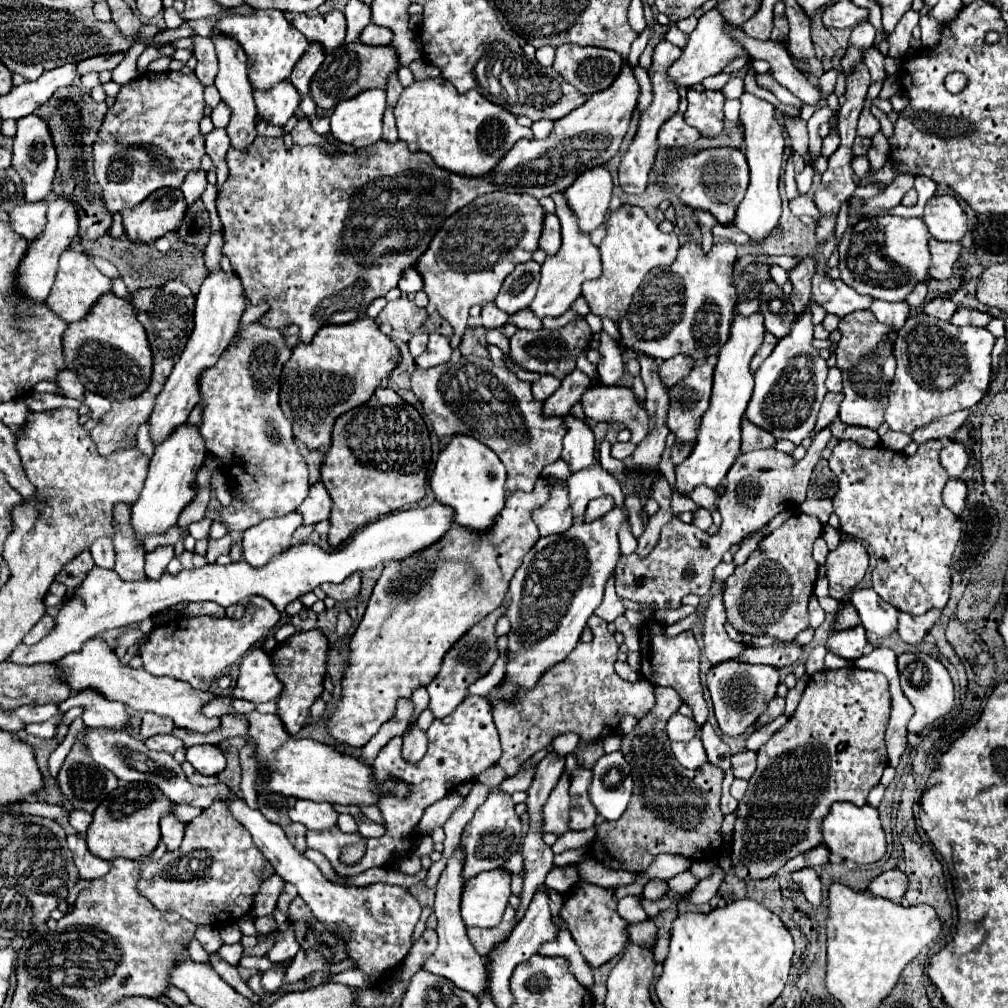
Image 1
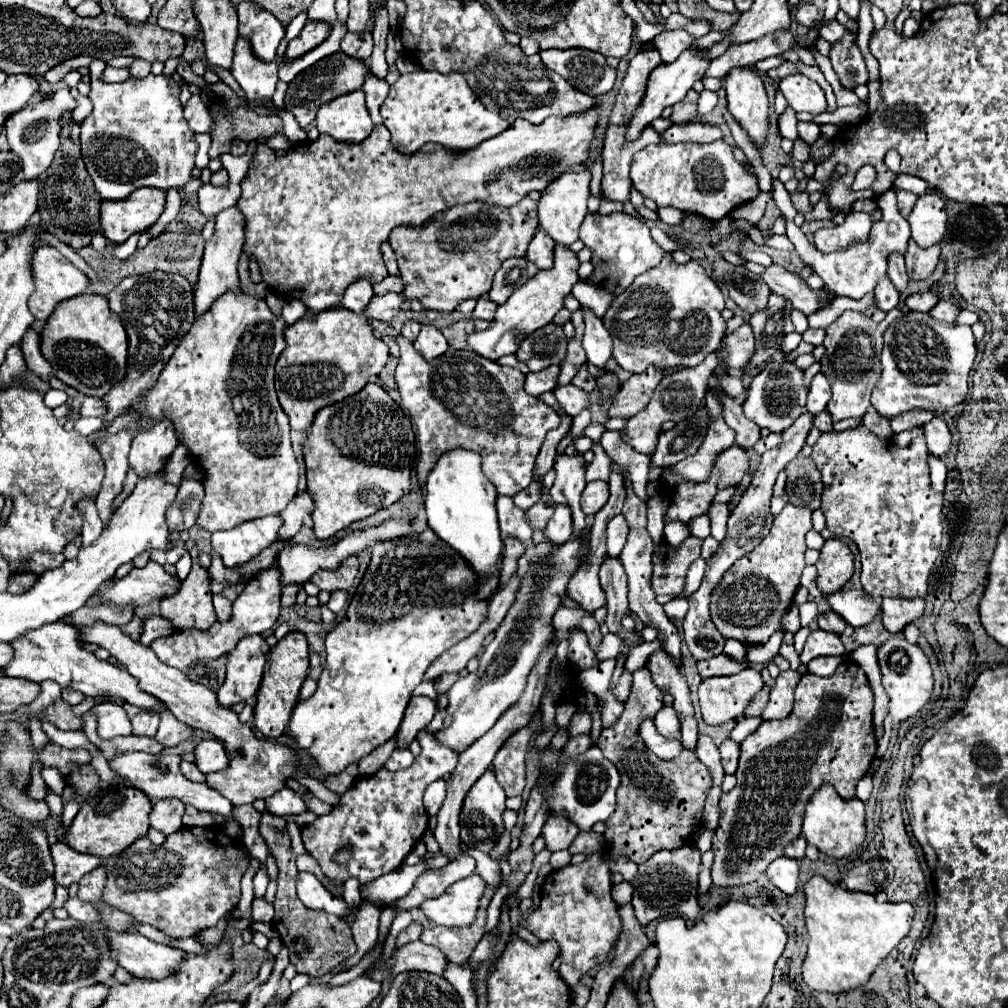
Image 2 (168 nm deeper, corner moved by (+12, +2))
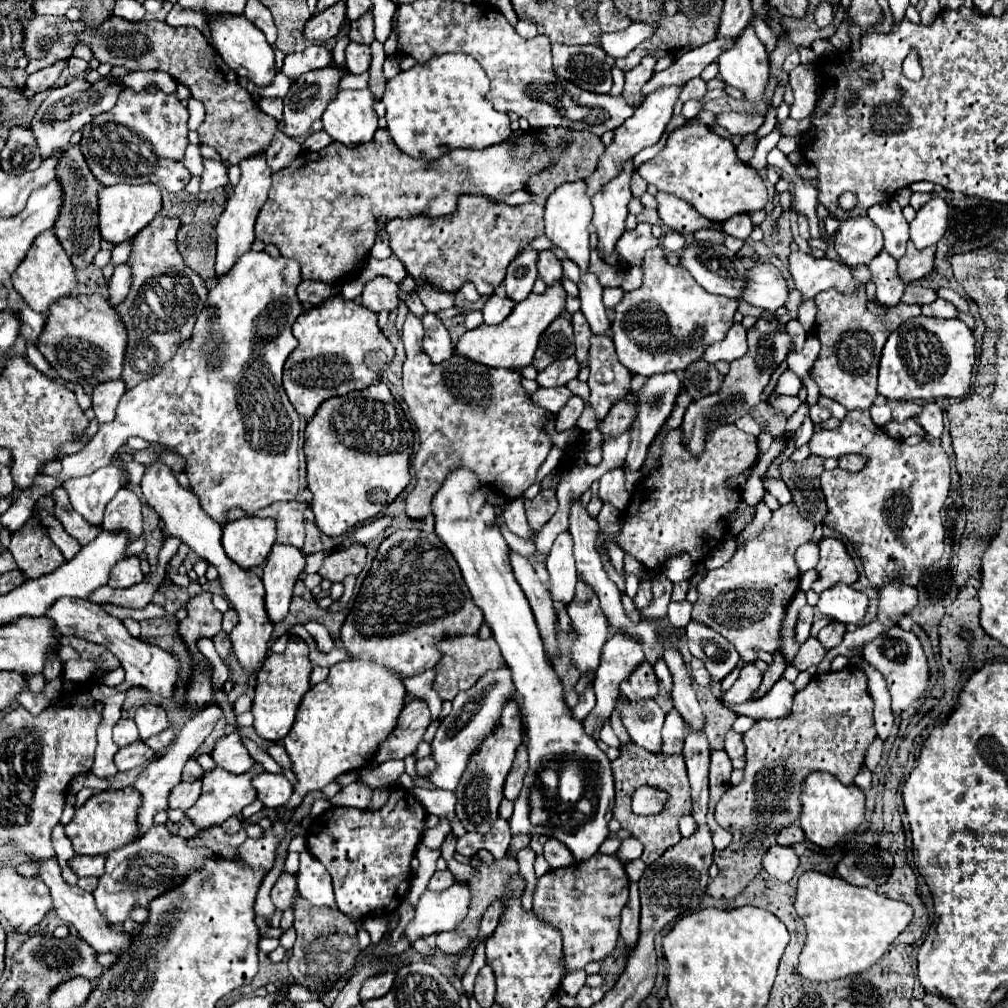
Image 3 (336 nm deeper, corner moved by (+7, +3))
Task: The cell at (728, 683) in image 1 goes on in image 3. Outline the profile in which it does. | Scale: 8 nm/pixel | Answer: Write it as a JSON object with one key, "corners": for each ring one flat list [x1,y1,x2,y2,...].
{"corners":[[745,665,741,669,739,679,733,683,733,687,727,693,723,693,721,703,725,707,733,707,733,705,749,701,749,697,759,689,761,679,763,679,763,673,755,665]]}

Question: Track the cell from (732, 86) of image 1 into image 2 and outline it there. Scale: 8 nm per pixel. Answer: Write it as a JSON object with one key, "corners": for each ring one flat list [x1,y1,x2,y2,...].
{"corners":[[704,90,704,92,700,94,700,98,698,98,698,114,700,114,700,116,708,114,708,112,716,106,716,102,718,102,718,94,712,92,712,90]]}

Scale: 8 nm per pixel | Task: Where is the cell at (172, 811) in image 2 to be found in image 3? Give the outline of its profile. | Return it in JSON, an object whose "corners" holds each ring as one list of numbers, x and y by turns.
{"corners":[[181,781,171,793,169,793,169,809,181,809,187,811,189,807,193,807,193,803,197,801,201,793,201,781,193,781,193,783,185,783]]}

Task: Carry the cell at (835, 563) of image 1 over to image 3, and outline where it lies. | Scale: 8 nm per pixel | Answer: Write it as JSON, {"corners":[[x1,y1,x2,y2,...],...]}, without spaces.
{"corners":[[823,537,819,547,821,547,821,557,815,567,819,577,813,581,811,589,815,593,821,593,833,587,835,583,853,585,859,575,857,575,857,567,851,555,847,553,845,543,837,537]]}

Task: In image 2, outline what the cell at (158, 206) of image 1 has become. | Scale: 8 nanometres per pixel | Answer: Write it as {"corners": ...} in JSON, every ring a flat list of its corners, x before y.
{"corners":[[156,188,134,190,122,200,102,200,100,224,102,234,112,244,126,242,132,234,150,228,162,214,166,192]]}

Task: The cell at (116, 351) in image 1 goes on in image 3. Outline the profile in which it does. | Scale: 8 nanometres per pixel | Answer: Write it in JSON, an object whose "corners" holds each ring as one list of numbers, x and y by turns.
{"corners":[[69,295,49,309,37,347,61,379,95,387,121,377,127,333,115,307,105,297]]}

